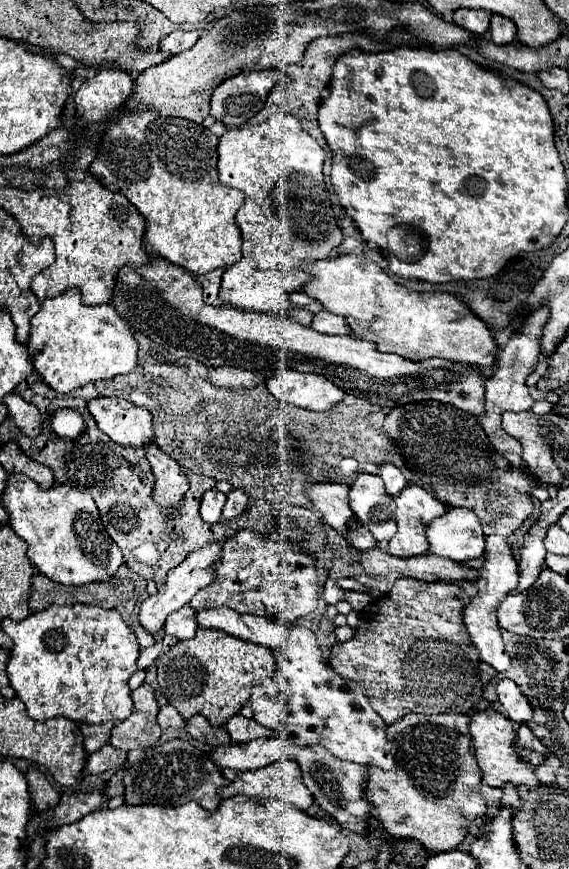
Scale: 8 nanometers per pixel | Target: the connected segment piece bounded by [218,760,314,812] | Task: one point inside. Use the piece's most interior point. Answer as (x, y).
(282, 780)

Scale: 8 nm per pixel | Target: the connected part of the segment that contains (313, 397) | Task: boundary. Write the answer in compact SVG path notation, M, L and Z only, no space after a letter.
M280 370L266 380L266 388L284 402L312 412L330 412L346 392L322 374L302 374L298 370Z

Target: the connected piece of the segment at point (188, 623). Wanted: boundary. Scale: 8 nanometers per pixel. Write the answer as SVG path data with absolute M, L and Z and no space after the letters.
M182 606L180 610L172 612L164 624L164 632L174 636L178 642L192 638L196 628L198 628L198 624L194 618L194 608L190 608L190 606Z

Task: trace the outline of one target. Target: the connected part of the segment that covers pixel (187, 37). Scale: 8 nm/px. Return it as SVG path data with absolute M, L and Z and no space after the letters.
M176 30L168 36L164 36L158 46L160 46L160 52L164 54L178 54L182 50L188 50L190 46L194 46L194 42L200 38L200 32L198 30L192 30L192 32L184 32L184 30Z

